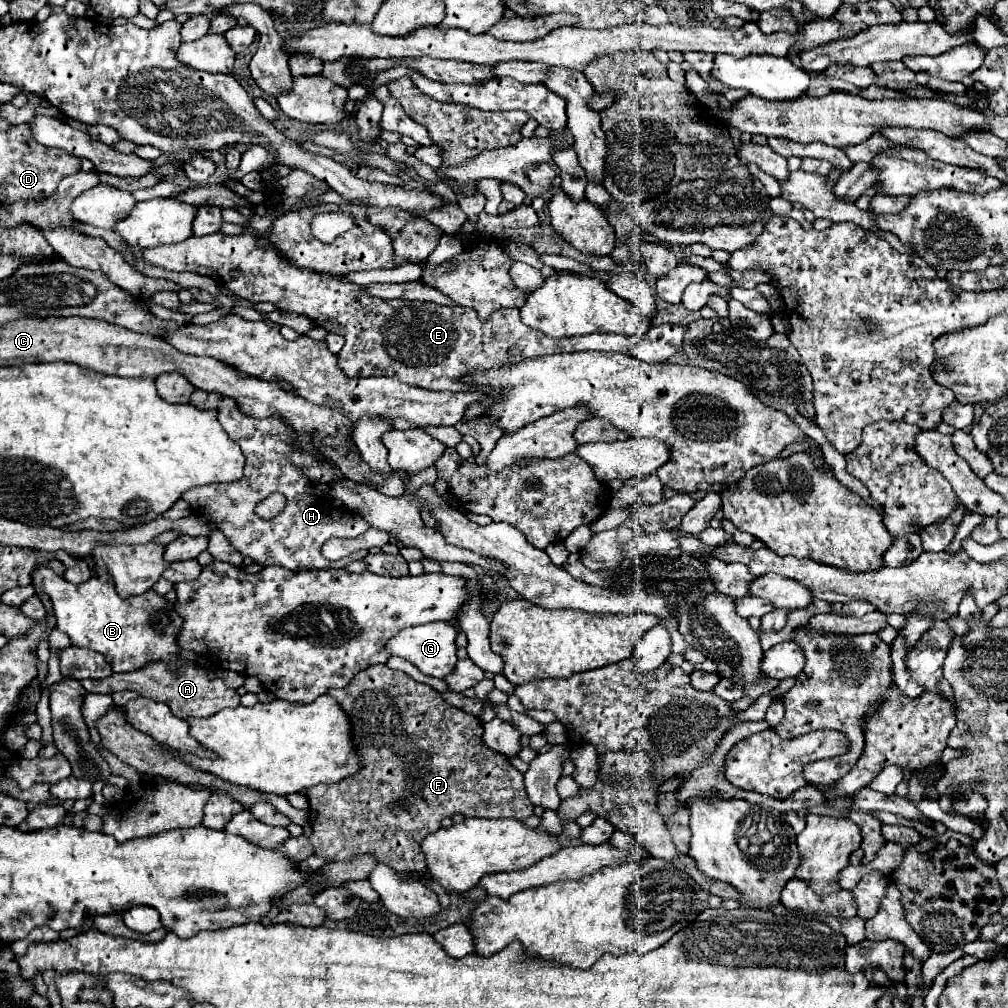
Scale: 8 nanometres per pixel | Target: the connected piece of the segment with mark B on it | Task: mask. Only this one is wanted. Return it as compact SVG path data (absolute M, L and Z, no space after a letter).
M35 568L31 578L33 586L47 594L53 602L57 618L55 628L65 632L73 646L105 654L113 672L131 672L145 666L149 660L175 662L177 666L181 664L177 660L179 652L175 642L183 618L175 612L173 604L155 590L123 600L111 584L111 578L93 576L83 584L71 584L51 568Z

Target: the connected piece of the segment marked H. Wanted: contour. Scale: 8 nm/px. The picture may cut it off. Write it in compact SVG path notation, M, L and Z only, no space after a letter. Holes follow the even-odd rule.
M193 390L189 404L195 408L213 408L217 410L217 420L223 426L223 430L229 434L231 440L235 440L245 456L245 470L243 478L229 484L207 484L207 486L195 486L187 490L181 498L193 508L197 514L207 514L209 520L215 520L217 528L223 530L223 534L229 538L229 542L243 554L253 558L261 566L283 566L289 570L329 570L329 568L343 568L353 560L363 560L363 552L353 552L351 556L345 556L337 562L327 560L321 554L321 546L329 538L355 538L363 534L369 524L355 516L355 512L347 512L347 508L335 508L331 500L317 496L313 492L313 482L307 478L307 474L293 464L291 452L299 450L303 454L311 454L315 458L323 458L319 448L315 448L309 434L295 432L281 416L273 414L265 420L247 416L239 412L239 406L235 400L223 394L215 392L203 392ZM281 492L287 498L287 506L283 512L271 520L263 520L255 514L255 504L263 500L265 496Z

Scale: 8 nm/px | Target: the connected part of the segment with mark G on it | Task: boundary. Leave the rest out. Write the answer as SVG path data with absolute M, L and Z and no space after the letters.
M429 622L429 624L399 630L387 642L387 650L393 656L399 656L399 658L405 658L405 660L413 662L423 674L443 678L443 676L451 674L455 670L455 664L457 664L455 638L457 638L457 630L449 622Z

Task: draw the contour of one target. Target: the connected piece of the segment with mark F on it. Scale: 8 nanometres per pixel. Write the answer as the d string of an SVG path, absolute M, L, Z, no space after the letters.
M375 664L359 672L345 688L331 688L327 694L339 702L349 718L361 770L337 784L307 790L309 824L313 828L309 842L315 848L315 856L327 862L343 862L353 856L373 854L377 862L411 876L421 876L427 868L419 844L423 836L439 830L439 822L445 816L461 812L477 818L523 820L533 814L533 804L523 786L523 774L515 770L505 756L491 752L491 748L483 744L479 718L449 706L431 686L419 684L405 672L391 670L385 664Z

